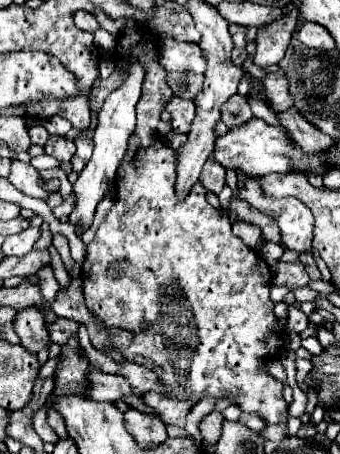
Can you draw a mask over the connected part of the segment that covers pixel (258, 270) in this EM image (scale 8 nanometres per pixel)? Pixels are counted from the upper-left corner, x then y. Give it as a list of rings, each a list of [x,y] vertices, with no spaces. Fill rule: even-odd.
[[[126,19],[126,27],[116,45],[116,57],[122,69],[114,69],[108,79],[96,79],[90,89],[90,109],[100,113],[102,101],[108,97],[108,93],[126,81],[130,65],[138,61],[146,71],[138,101],[138,125],[128,141],[126,155],[116,175],[116,199],[104,223],[98,227],[94,241],[88,245],[88,255],[82,265],[86,305],[90,311],[98,313],[106,325],[124,327],[134,333],[132,345],[124,351],[124,357],[152,369],[162,379],[164,387],[156,389],[156,395],[178,401],[176,405],[168,405],[168,401],[142,399],[142,403],[152,407],[166,425],[184,427],[186,413],[202,397],[236,397],[242,411],[260,413],[268,425],[286,423],[288,405],[282,397],[284,387],[266,367],[268,357],[282,347],[282,335],[278,333],[274,341],[274,335],[270,333],[276,319],[274,303],[270,299],[270,267],[260,253],[250,249],[232,233],[226,211],[218,211],[206,201],[206,189],[200,181],[194,183],[186,197],[178,197],[174,189],[178,157],[172,147],[168,147],[164,141],[158,141],[156,131],[164,107],[174,97],[174,91],[166,85],[168,71],[158,63],[158,51],[160,39],[154,37],[138,19]],[[142,323],[148,323],[148,327],[144,329]]]

